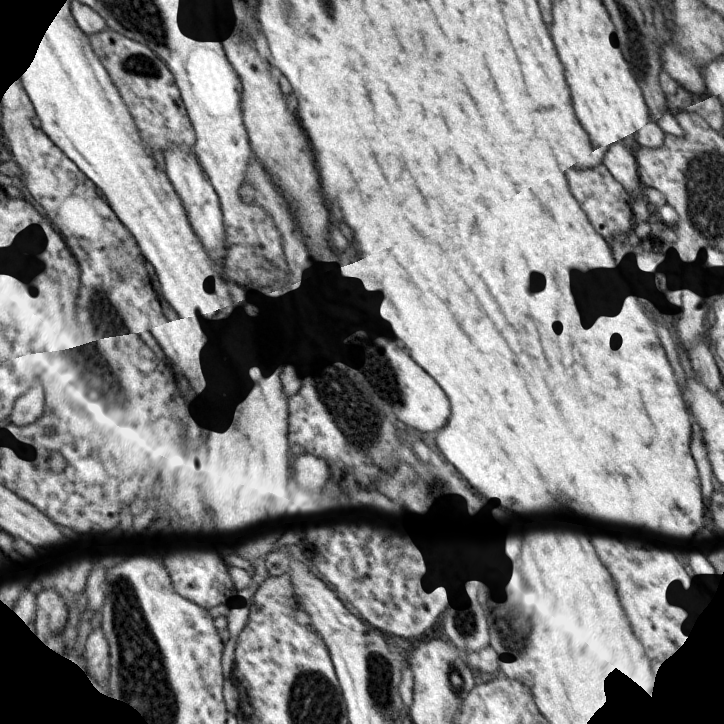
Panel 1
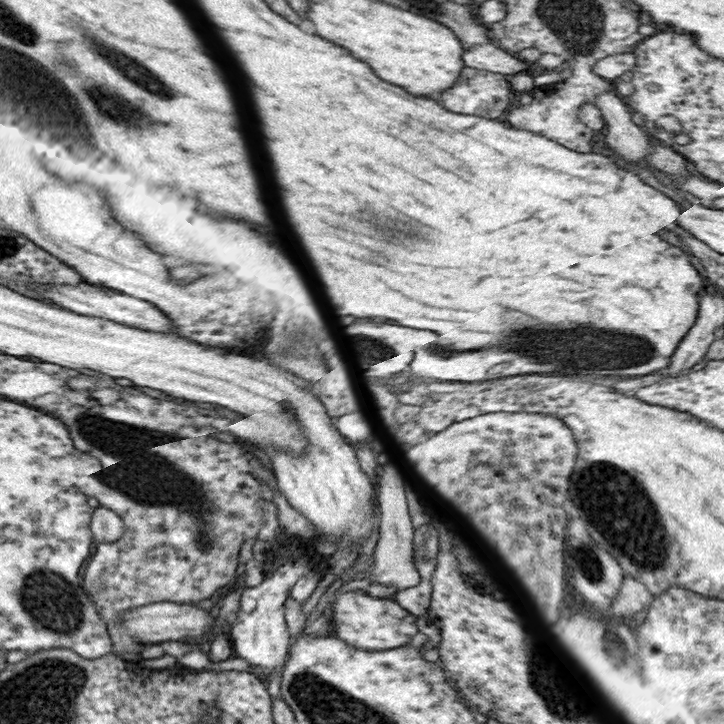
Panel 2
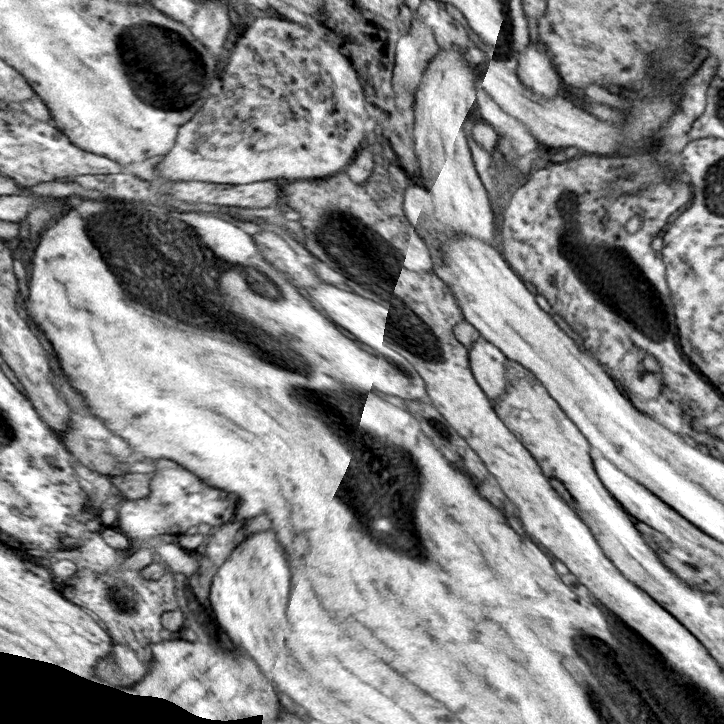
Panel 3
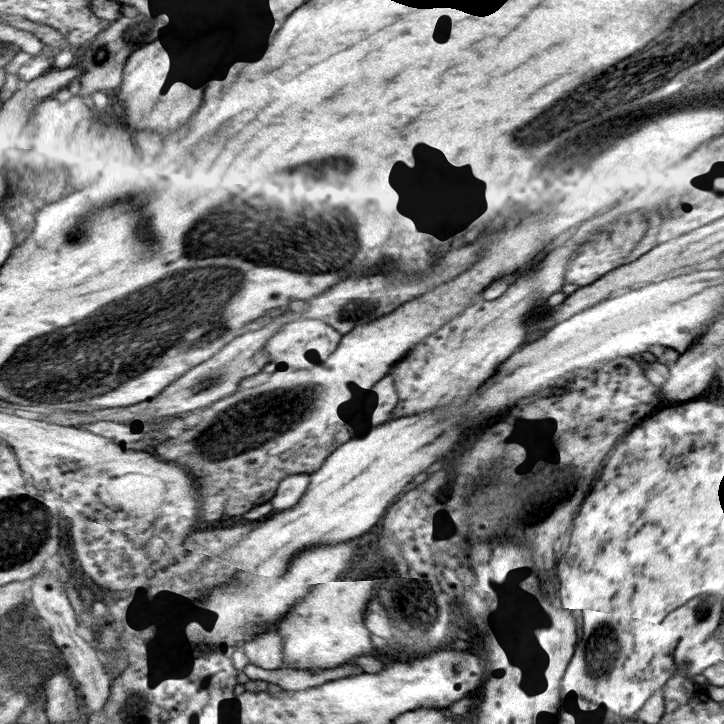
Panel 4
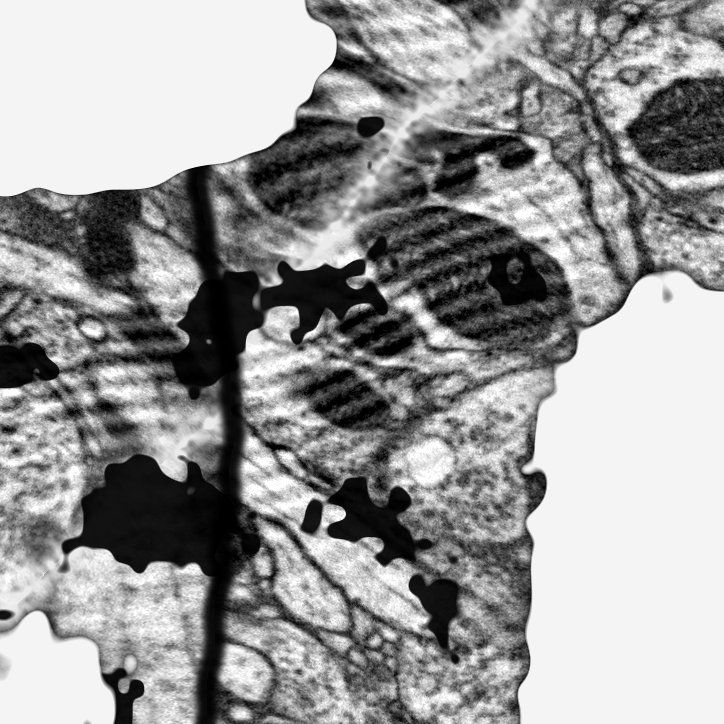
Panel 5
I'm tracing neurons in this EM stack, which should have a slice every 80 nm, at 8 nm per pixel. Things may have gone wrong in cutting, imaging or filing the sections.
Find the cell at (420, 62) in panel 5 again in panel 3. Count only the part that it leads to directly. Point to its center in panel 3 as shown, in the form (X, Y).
(250, 594)

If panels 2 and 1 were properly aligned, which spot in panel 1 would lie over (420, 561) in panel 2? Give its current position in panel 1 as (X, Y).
(272, 565)

